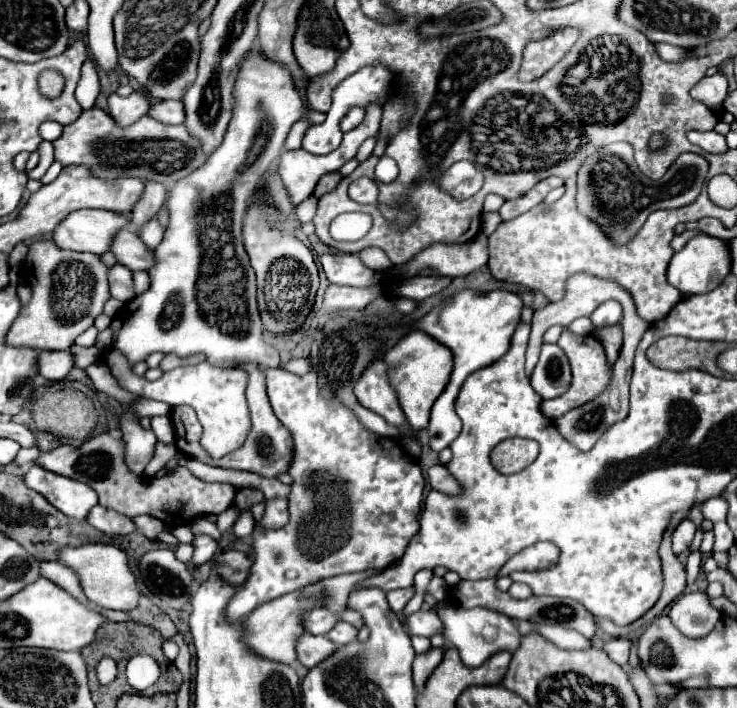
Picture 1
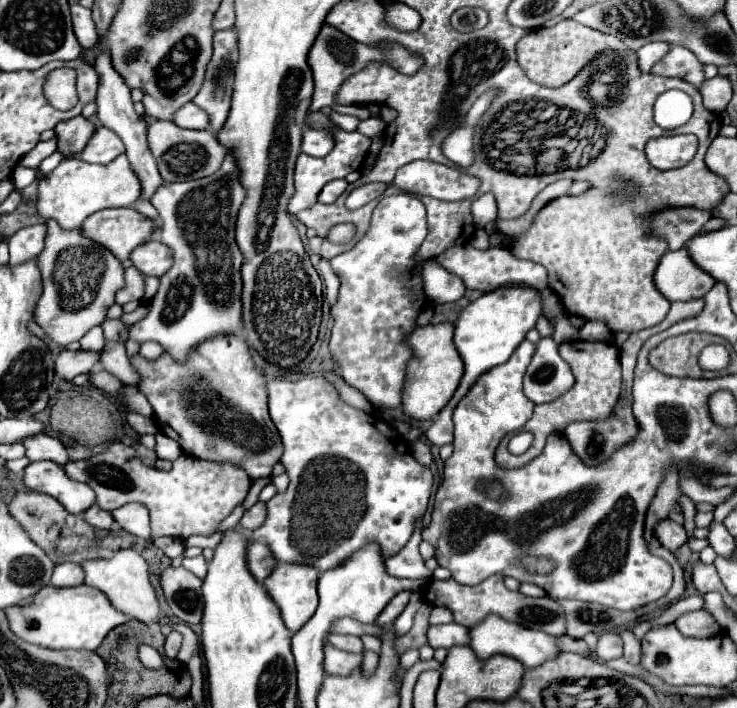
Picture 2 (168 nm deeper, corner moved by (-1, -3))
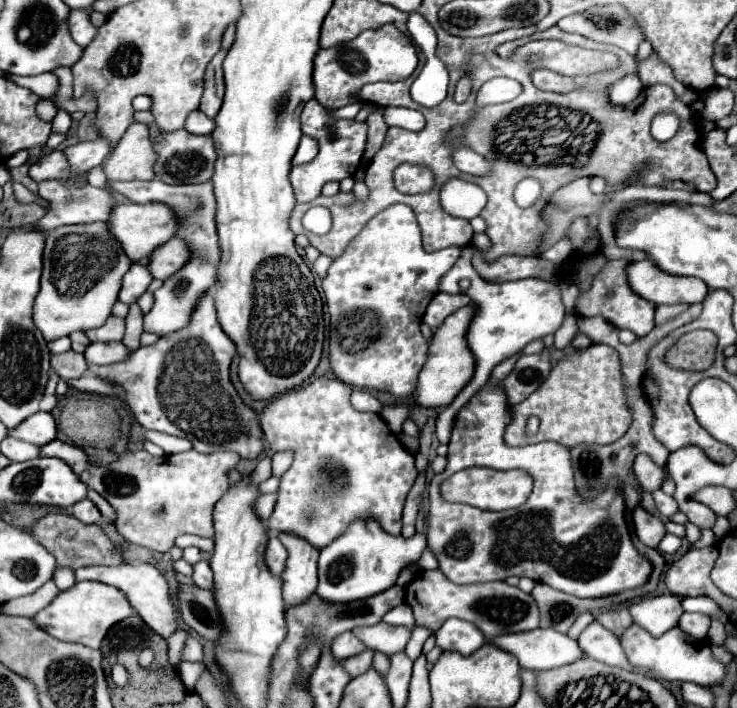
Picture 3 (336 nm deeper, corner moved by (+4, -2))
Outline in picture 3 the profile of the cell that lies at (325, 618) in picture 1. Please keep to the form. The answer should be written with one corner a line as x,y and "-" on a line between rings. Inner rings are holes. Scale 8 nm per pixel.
377,623
371,627
355,627
353,635
357,635
365,643
365,647
369,647
373,651
377,649
389,657
389,655
405,649
405,645
411,637
411,631
405,627

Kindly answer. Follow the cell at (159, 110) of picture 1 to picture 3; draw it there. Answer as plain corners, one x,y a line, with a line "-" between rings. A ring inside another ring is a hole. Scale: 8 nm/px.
195,109
189,113
187,121
185,121
185,129
189,133
197,133
197,135
205,135
211,133
215,129
215,121
209,119
201,109

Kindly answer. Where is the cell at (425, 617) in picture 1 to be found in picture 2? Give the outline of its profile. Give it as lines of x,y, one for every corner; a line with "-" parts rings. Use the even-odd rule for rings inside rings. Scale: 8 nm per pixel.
456,622
430,626
428,628
428,642
432,648
452,648
452,646
470,646
470,630

